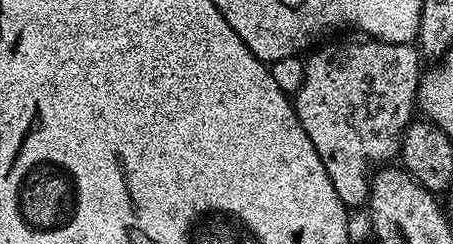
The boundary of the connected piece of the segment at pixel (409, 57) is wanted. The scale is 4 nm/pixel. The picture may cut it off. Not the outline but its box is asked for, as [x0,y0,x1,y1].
[295,38,423,210]

